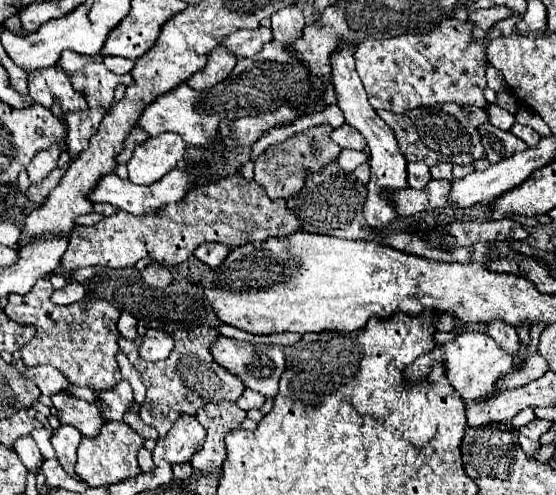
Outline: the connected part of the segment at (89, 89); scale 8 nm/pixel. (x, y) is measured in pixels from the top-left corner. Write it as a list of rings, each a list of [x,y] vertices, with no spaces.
[[[63,52],[59,58],[63,70],[75,84],[75,90],[87,94],[89,108],[104,108],[109,111],[113,104],[113,90],[117,84],[131,84],[131,74],[117,76],[103,64],[101,58],[83,56],[77,52]]]

